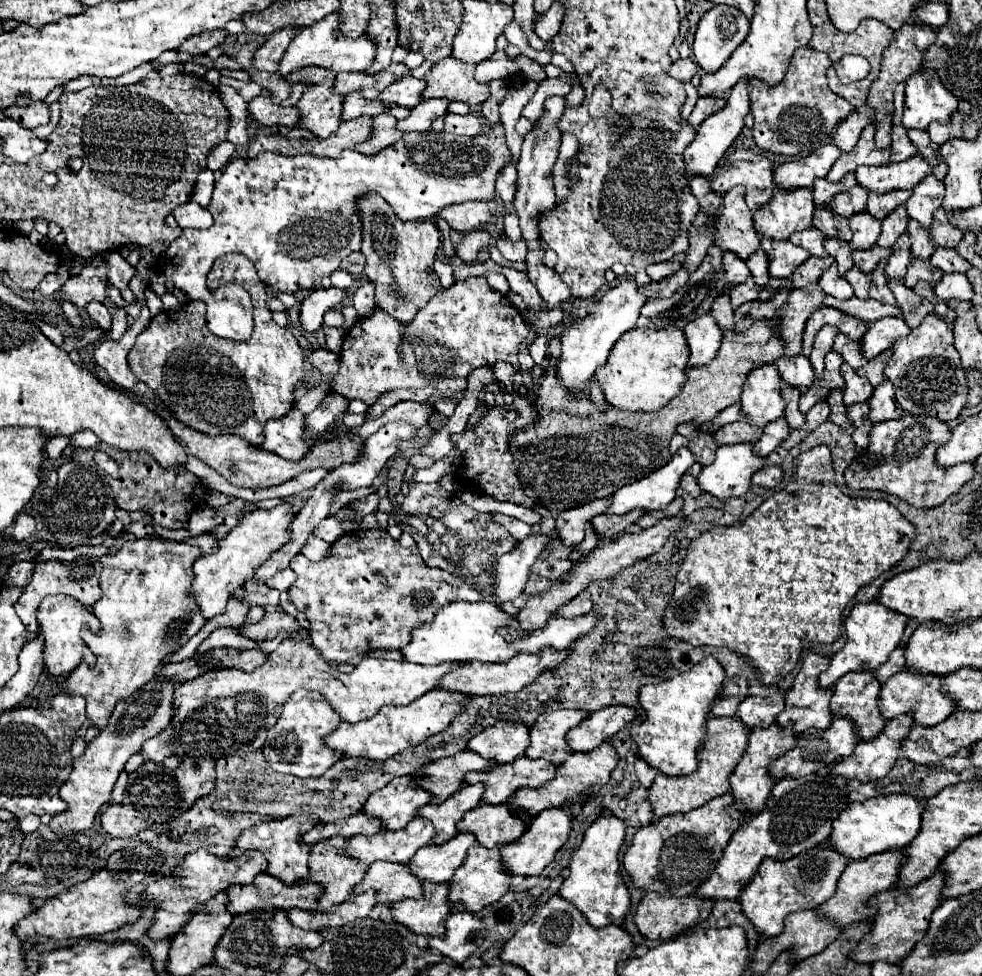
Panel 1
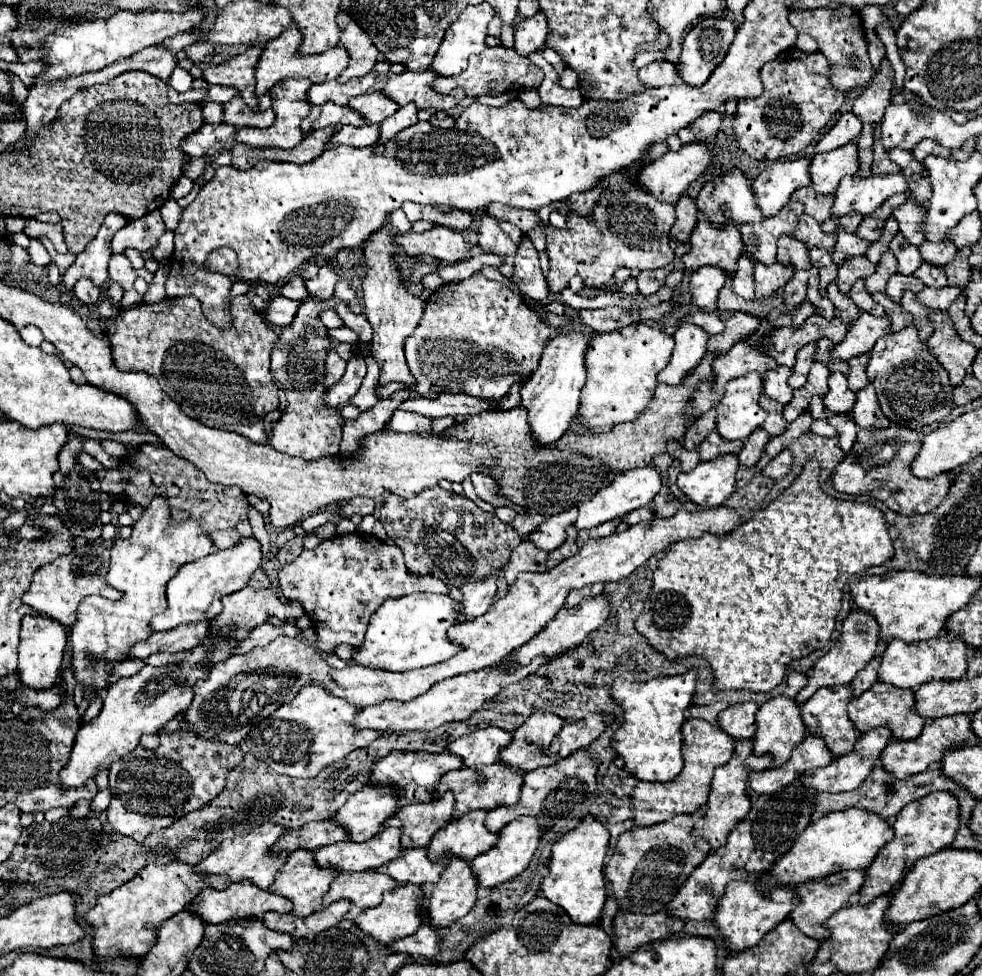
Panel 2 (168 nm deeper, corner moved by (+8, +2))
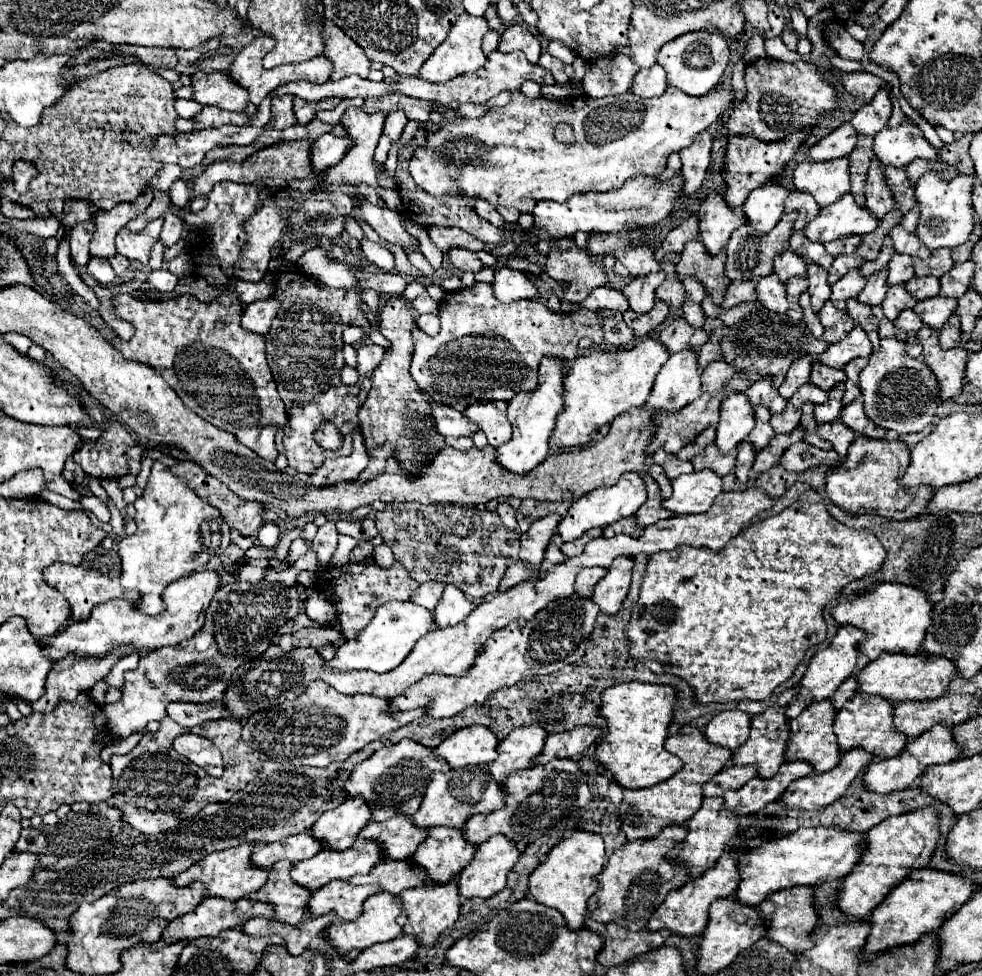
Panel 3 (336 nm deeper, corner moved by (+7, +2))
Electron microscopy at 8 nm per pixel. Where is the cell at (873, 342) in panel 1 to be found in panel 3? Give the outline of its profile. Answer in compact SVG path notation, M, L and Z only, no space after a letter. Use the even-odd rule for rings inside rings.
M854 327L840 343L830 345L830 349L826 349L818 357L818 361L824 365L842 369L848 361L856 357L870 357L870 353L872 353L872 345L866 331L862 327Z

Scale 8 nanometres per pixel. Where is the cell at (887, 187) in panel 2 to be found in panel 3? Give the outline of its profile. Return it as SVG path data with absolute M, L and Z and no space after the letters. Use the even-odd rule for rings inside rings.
M846 193L834 205L828 205L818 213L814 221L804 227L804 237L816 243L836 241L846 235L868 235L878 227L878 221L866 207L858 207L854 197Z

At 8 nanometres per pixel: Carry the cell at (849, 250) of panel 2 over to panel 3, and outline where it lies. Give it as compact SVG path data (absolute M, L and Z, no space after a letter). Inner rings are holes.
M856 253L836 257L834 263L832 263L832 267L830 267L830 271L828 271L828 283L834 285L834 283L836 283L840 277L844 277L850 269L862 267L862 263L864 263L864 259L862 259L860 255L856 255Z

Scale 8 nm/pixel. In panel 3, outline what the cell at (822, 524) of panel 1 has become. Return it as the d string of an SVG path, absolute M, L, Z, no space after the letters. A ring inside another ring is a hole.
M808 489L798 501L794 501L788 509L784 509L776 517L768 517L764 521L752 523L746 529L742 529L740 535L730 539L728 545L718 553L712 549L676 547L674 551L660 551L660 553L650 555L648 565L646 565L646 577L642 579L642 585L640 585L640 599L632 609L630 623L626 625L626 637L630 641L628 653L636 661L642 661L646 667L650 667L650 671L654 671L654 673L670 673L670 675L678 675L680 679L684 679L694 689L696 703L706 705L706 703L728 703L728 701L742 701L742 699L752 699L752 701L768 699L780 683L784 683L786 679L792 677L794 669L804 659L804 651L824 641L824 637L826 637L826 623L822 619L824 605L828 605L832 599L836 599L848 583L876 573L880 569L884 557L886 557L886 551L880 545L880 541L874 537L874 533L856 531L856 529L850 529L850 527L838 523L834 517L828 515L822 495Z

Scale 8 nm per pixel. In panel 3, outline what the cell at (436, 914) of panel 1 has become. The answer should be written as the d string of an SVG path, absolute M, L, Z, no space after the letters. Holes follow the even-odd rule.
M376 893L372 897L368 897L368 901L364 901L364 911L362 915L352 921L352 923L338 923L338 925L330 925L328 927L328 941L330 945L340 953L340 955L348 955L352 951L362 951L374 943L384 943L390 939L396 939L398 935L402 935L402 927L396 923L396 917L400 915L402 905L400 905L400 897L392 897L390 893Z

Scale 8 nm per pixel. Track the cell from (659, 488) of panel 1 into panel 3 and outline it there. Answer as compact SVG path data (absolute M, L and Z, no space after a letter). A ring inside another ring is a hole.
M632 471L632 473L624 473L624 475L618 479L616 485L594 489L592 493L588 493L588 495L584 495L584 497L580 497L578 501L574 501L574 503L570 505L566 517L560 519L556 533L562 537L564 543L574 541L574 539L578 539L584 531L588 531L588 529L592 529L592 527L606 527L606 525L618 521L620 517L624 519L624 517L634 515L644 501L646 501L646 487L644 487L642 477L640 477L638 473L634 473L634 471Z

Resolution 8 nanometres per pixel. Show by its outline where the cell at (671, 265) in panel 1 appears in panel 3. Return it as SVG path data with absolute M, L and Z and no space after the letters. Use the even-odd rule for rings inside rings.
M664 273L646 275L640 279L632 279L624 289L624 297L628 299L628 305L636 313L648 313L654 307L654 289L664 281Z

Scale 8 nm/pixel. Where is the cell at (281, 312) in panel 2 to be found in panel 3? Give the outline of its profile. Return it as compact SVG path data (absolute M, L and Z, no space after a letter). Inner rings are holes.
M276 299L254 301L248 307L244 307L244 311L242 311L242 327L246 331L266 335L276 313L278 313L278 301Z

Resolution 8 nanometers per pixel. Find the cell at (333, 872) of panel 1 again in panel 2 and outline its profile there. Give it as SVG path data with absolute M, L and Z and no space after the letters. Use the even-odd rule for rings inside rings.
M299 849L299 851L293 851L293 853L289 855L285 867L277 873L275 883L273 883L273 887L269 887L269 891L291 899L291 901L293 901L293 913L295 913L297 917L307 917L307 915L323 909L323 895L329 891L331 881L333 881L337 875L339 875L337 869L315 865L313 851Z

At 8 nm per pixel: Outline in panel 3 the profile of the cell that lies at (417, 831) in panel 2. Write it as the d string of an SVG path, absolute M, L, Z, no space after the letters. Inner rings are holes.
M396 815L382 823L368 823L360 831L360 837L376 841L382 847L384 859L390 861L406 861L412 857L426 835L428 829L418 829L406 815Z

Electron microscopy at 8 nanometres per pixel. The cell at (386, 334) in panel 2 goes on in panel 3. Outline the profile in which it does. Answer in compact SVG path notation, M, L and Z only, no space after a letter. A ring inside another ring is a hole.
M388 299L380 313L380 333L392 343L392 347L386 351L382 363L372 373L372 389L368 393L366 403L360 409L360 433L364 433L364 443L368 449L370 463L360 473L358 481L370 481L372 477L384 473L384 465L388 457L396 457L408 475L420 473L422 463L430 463L440 449L446 447L444 437L436 431L436 423L432 419L432 401L430 393L424 393L410 375L410 359L412 359L412 331L414 319L410 315L410 309L406 301L402 299Z

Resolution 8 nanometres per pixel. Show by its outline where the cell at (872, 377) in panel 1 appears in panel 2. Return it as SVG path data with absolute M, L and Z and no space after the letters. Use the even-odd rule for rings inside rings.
M863 353L863 355L853 357L853 359L849 361L851 371L849 371L847 379L849 379L849 389L851 389L851 391L859 391L859 389L863 389L865 385L869 385L867 375L865 375L865 367L867 367L867 361L869 361L869 359L871 359L871 355L869 355L869 353Z

